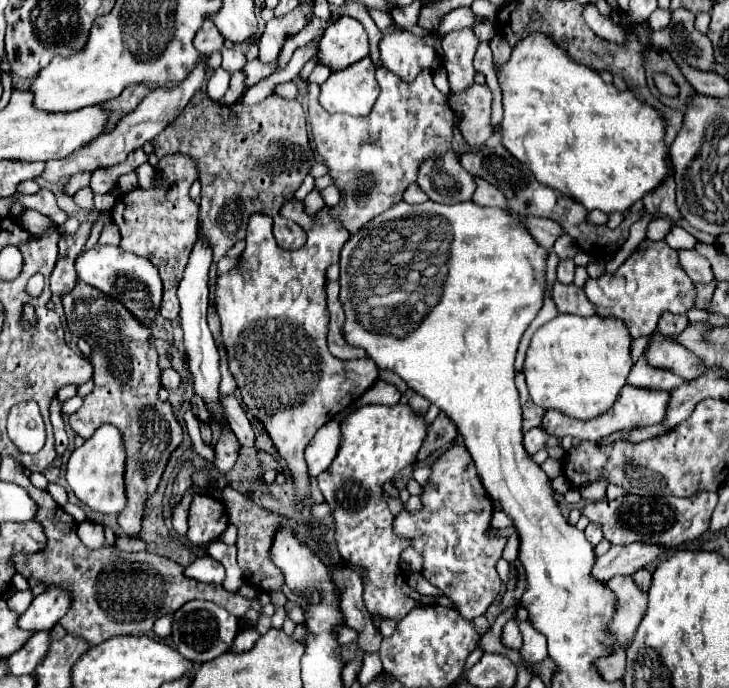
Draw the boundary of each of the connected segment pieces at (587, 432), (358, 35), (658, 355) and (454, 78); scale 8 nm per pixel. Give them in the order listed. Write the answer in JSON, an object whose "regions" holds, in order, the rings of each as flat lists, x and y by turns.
{"regions":[[[624,385,624,391,620,391,620,399,616,399,616,403,600,417,582,421,582,419,572,419,556,409,548,409,544,415,544,429,554,435,554,437,564,437,570,435,574,439,588,439,592,443,598,443,600,439,622,431,622,429,638,429,638,427,646,427,646,425,656,425,660,423,660,419,664,419,666,409,668,409,668,401,670,401,670,393,668,391,654,391,654,389,644,389,644,387,634,387,634,385]],[[340,17,324,31,318,61,334,71,348,67,368,55,368,33,354,17]],[[658,331,652,335,652,343,646,351,646,357,652,367,670,369,686,381,698,379,706,371,704,365,692,353,688,353,684,347,670,341,666,335]],[[470,27,452,31,444,37,442,49,444,49,444,67,448,71,448,83,450,93,458,93,468,89,474,83,474,67,472,59,478,47,478,39]]]}

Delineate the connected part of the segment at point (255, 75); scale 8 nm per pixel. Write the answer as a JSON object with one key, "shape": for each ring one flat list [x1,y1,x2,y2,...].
{"shape":[[254,59,254,61,246,63,244,71,246,71,246,77,248,77,248,79,246,79,246,85,250,87,250,85,258,83,260,79,272,75,272,73,276,71,276,63,272,63,272,65,264,65,264,63,260,63,258,59]]}

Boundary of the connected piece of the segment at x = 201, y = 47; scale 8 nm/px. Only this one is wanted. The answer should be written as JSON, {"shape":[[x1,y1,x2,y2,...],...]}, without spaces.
{"shape":[[204,21,204,27,202,27,200,35,196,35,194,43,196,43,196,49,208,57,224,47,224,37,212,21]]}

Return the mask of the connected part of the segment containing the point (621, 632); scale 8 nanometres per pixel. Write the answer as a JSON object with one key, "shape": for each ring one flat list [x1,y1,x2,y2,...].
{"shape":[[630,575,622,577,612,577,608,581,608,587,616,593,618,603,616,603,616,615,612,619,612,631,616,633,616,649,630,643,636,627,642,621,642,615,646,611,646,593,642,593]]}

